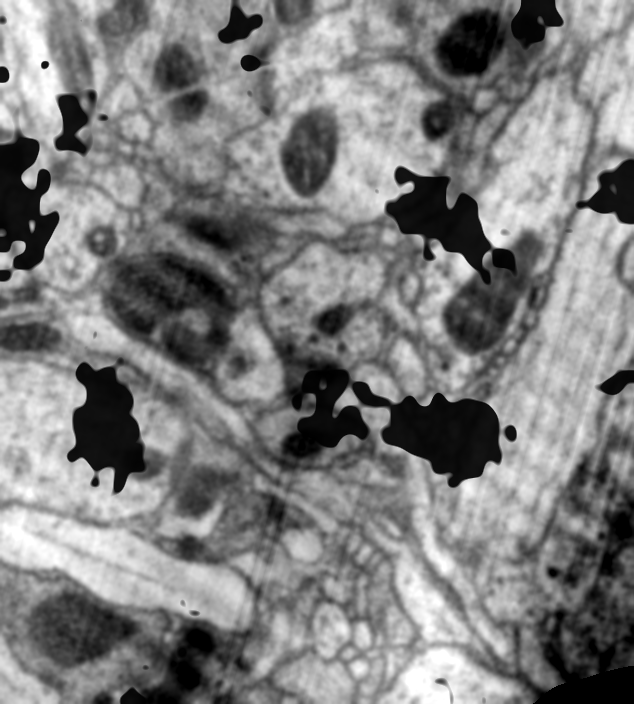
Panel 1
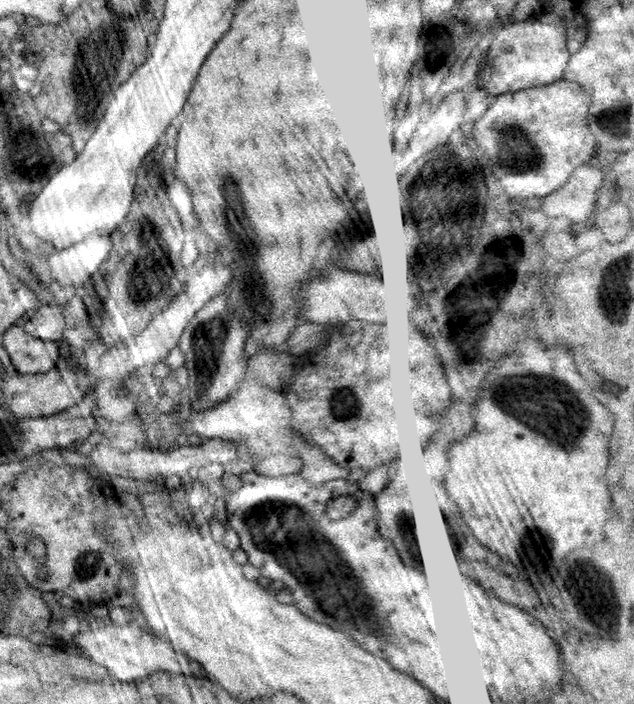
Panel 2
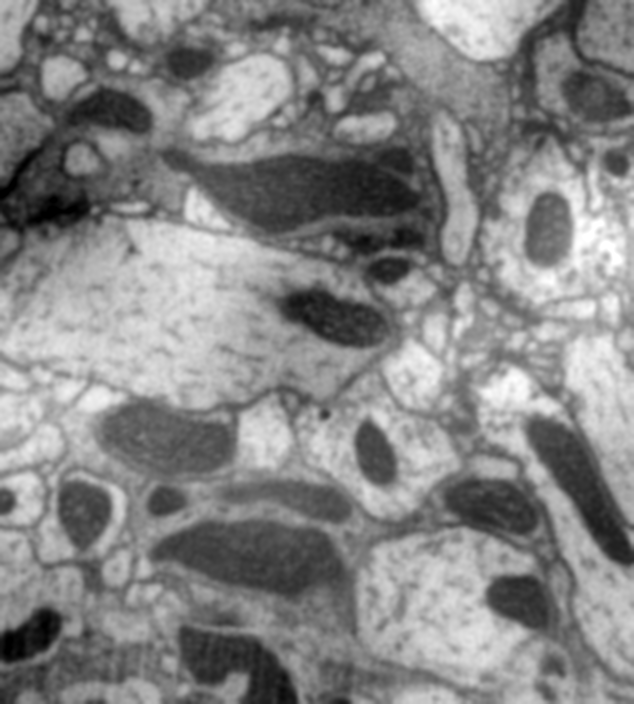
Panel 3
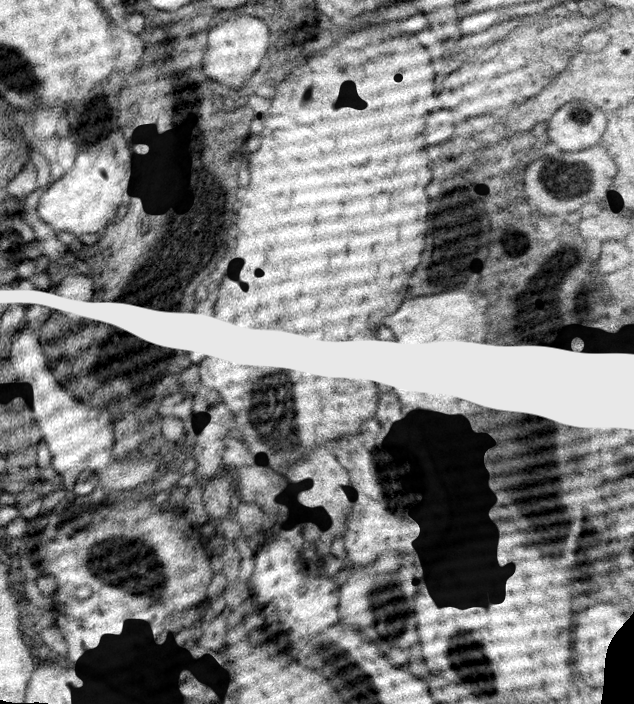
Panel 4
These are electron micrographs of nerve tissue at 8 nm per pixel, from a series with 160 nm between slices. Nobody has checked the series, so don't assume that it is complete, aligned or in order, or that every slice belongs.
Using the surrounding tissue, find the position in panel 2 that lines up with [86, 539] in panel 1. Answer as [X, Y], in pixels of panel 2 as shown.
[168, 87]

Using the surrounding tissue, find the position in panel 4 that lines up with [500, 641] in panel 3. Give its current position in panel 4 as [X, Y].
[511, 647]

